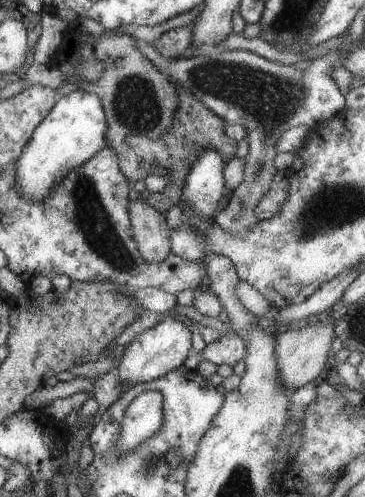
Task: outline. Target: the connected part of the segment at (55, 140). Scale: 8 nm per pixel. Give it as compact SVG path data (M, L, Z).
M83 90L58 99L48 116L36 127L28 147L16 163L16 187L30 201L44 201L72 169L84 165L106 146L106 115L100 99Z

